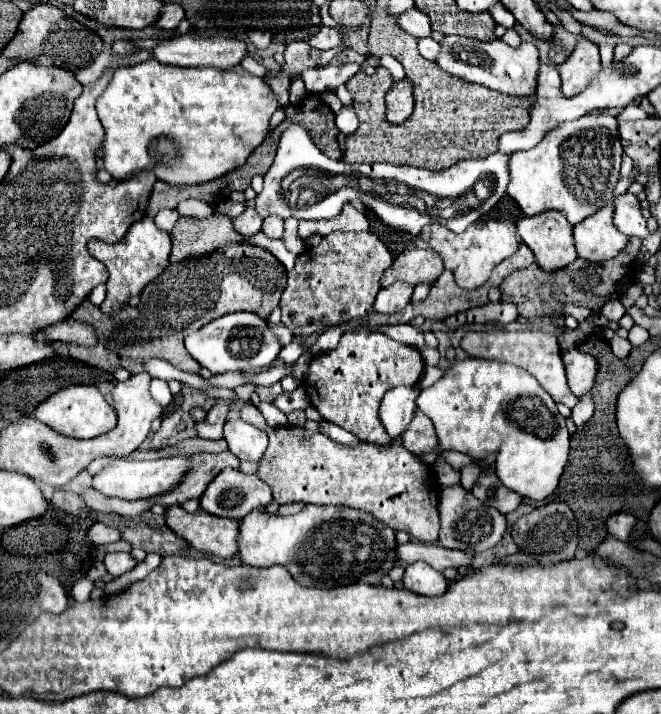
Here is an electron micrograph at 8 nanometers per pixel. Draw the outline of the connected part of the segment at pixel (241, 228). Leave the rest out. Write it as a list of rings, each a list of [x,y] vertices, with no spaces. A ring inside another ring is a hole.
[[[247,208],[241,216],[237,216],[237,218],[233,220],[233,224],[235,224],[235,230],[237,230],[237,232],[241,232],[245,238],[249,238],[249,236],[261,232],[263,218],[257,214],[255,208]]]

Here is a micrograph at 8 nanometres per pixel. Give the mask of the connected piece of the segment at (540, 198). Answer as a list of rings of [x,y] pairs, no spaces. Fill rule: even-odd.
[[[607,110],[585,114],[553,128],[535,148],[511,154],[507,194],[527,216],[559,210],[569,224],[575,226],[611,200],[619,180],[621,154],[623,148],[617,134],[617,118]]]

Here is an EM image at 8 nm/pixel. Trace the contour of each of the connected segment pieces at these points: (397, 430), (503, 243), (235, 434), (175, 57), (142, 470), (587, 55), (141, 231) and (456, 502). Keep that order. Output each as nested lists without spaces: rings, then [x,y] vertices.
[[[417,384],[395,386],[393,390],[385,392],[385,396],[381,400],[381,408],[379,408],[379,418],[393,440],[397,440],[401,436],[401,432],[407,428],[407,424],[411,422],[415,410],[417,410],[415,398],[419,396],[419,392],[421,390]]]
[[[507,220],[475,222],[461,234],[455,234],[449,228],[443,228],[439,224],[431,224],[431,226],[423,228],[421,238],[425,242],[433,244],[433,248],[437,248],[437,252],[441,254],[441,258],[445,262],[445,268],[453,272],[455,282],[465,290],[473,290],[473,288],[483,286],[487,282],[491,270],[495,268],[495,264],[499,264],[501,260],[505,260],[507,256],[511,256],[519,248],[517,228],[513,222],[507,222]]]
[[[241,418],[225,422],[225,440],[239,460],[257,462],[267,448],[267,434]]]
[[[177,36],[159,42],[151,50],[153,58],[167,66],[215,66],[233,68],[247,54],[247,46],[235,38],[223,36]]]
[[[173,456],[173,458],[157,458],[157,460],[129,460],[129,458],[111,458],[111,464],[105,466],[97,476],[93,476],[93,488],[105,496],[115,496],[123,500],[139,500],[153,498],[163,494],[175,484],[179,484],[181,476],[189,466],[189,458]]]
[[[589,40],[579,42],[573,54],[569,56],[569,60],[557,66],[563,80],[561,84],[563,95],[572,97],[581,93],[589,85],[593,76],[596,76],[599,66],[601,66],[599,48]]]
[[[143,218],[127,230],[123,240],[119,240],[115,244],[107,244],[107,242],[101,242],[101,240],[89,240],[87,248],[89,248],[89,254],[93,258],[97,258],[99,262],[103,262],[105,268],[109,270],[107,298],[101,304],[101,310],[107,312],[107,314],[115,314],[131,296],[137,296],[169,264],[171,236],[167,232],[159,230],[155,226],[153,218]]]
[[[461,484],[443,486],[439,494],[439,516],[441,516],[441,530],[439,530],[439,544],[453,550],[463,550],[467,554],[483,552],[493,548],[505,534],[507,522],[501,512],[477,500],[469,490]]]

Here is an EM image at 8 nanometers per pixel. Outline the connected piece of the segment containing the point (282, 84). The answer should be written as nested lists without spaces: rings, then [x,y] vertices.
[[[267,78],[267,84],[271,86],[271,90],[275,92],[277,100],[279,100],[279,106],[281,108],[287,108],[289,106],[289,88],[291,88],[291,80],[285,80],[285,78]]]

